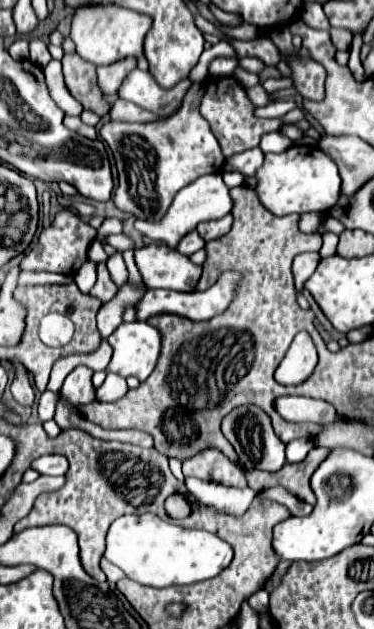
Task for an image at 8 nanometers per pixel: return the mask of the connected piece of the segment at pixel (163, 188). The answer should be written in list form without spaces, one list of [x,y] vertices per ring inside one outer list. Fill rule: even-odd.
[[[194,82],[194,86],[184,96],[180,110],[164,120],[148,124],[104,124],[102,138],[112,148],[118,168],[118,190],[114,194],[114,202],[120,210],[134,214],[140,220],[158,222],[168,212],[180,188],[188,186],[204,174],[222,172],[224,156],[220,144],[212,134],[208,122],[198,112],[200,94],[204,94],[204,88],[200,82]],[[146,142],[152,148],[146,148]],[[150,152],[154,152],[156,158],[150,158]]]

